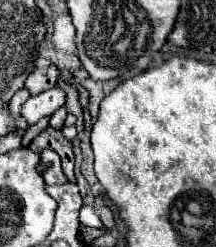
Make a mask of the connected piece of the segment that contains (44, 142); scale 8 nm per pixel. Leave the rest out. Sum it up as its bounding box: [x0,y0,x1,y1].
[29,126,75,182]

